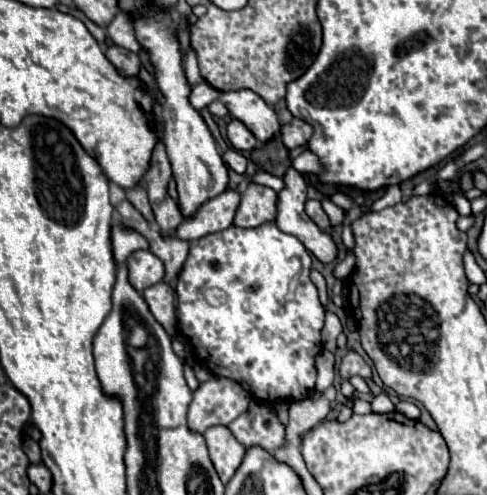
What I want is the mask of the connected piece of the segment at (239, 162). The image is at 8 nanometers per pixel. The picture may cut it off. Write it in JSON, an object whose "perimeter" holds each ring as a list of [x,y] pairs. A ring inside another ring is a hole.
{"perimeter":[[[225,150],[223,152],[223,160],[227,162],[227,166],[231,166],[235,172],[243,174],[245,172],[245,156],[237,150]]]}

